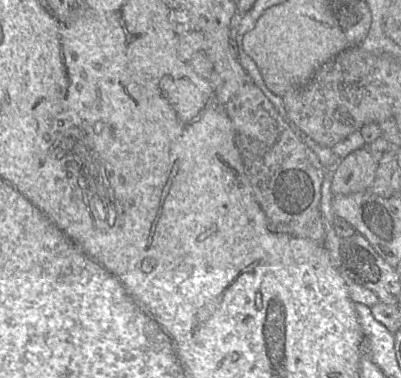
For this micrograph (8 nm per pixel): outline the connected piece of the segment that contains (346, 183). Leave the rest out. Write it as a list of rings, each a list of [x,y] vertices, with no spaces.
[[[368,147],[357,149],[338,162],[331,183],[332,195],[363,192],[374,181],[377,163]]]

